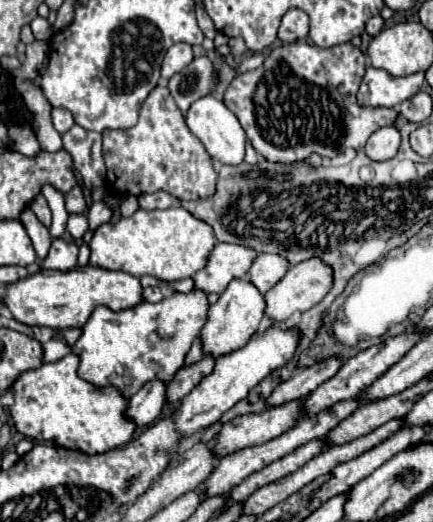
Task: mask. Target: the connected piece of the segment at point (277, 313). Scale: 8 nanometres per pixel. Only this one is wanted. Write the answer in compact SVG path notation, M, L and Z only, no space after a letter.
M309 258L305 262L299 262L297 266L291 266L289 272L265 294L265 314L275 318L275 322L285 322L293 312L305 312L313 308L317 302L325 298L325 294L333 286L333 270L329 264L325 264L321 258Z

